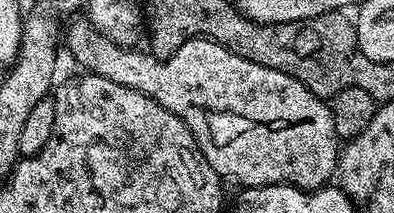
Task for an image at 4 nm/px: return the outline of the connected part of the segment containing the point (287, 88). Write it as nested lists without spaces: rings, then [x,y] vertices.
[[[72,18],[67,21],[66,27],[62,32],[62,44],[66,52],[68,48],[69,54],[84,67],[81,69],[85,73],[101,76],[102,78],[110,78],[110,82],[118,82],[122,86],[130,86],[130,90],[138,90],[142,94],[146,94],[154,102],[158,102],[158,106],[170,110],[170,114],[178,117],[191,130],[192,137],[198,142],[198,146],[202,150],[206,162],[210,162],[210,166],[222,178],[233,176],[240,183],[240,186],[244,188],[257,188],[258,186],[266,186],[267,184],[293,184],[295,188],[315,190],[325,187],[331,181],[328,179],[331,176],[333,179],[337,175],[342,141],[334,130],[332,109],[321,97],[315,96],[302,81],[297,80],[296,77],[290,74],[279,72],[270,66],[262,66],[258,62],[250,62],[246,58],[234,54],[226,46],[219,44],[217,40],[205,40],[203,38],[188,40],[173,56],[165,60],[158,60],[152,55],[151,51],[143,50],[144,52],[139,52],[139,47],[114,43],[110,38],[106,38],[98,29],[94,28],[87,18]]]

